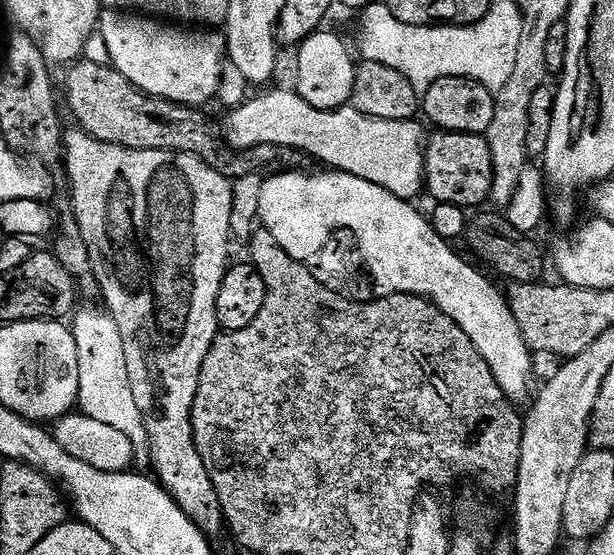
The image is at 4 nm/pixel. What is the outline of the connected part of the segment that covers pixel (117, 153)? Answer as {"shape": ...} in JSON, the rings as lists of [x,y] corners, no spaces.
{"shape":[[[80,127],[66,132],[63,137],[63,162],[69,168],[69,181],[73,184],[73,209],[71,215],[81,228],[81,237],[87,243],[93,274],[97,276],[100,296],[105,296],[107,313],[119,327],[123,337],[124,354],[127,359],[127,370],[131,379],[131,388],[135,393],[136,406],[142,411],[146,423],[147,439],[152,472],[162,488],[169,493],[171,499],[182,508],[182,511],[193,520],[206,535],[213,535],[223,529],[221,500],[203,467],[199,451],[193,438],[193,404],[199,387],[199,375],[203,367],[203,359],[207,359],[207,351],[211,351],[211,343],[219,335],[217,323],[217,300],[221,280],[225,278],[226,269],[230,268],[229,241],[231,242],[231,211],[233,210],[233,181],[224,177],[215,167],[211,167],[194,153],[176,153],[175,151],[139,151],[124,149],[111,143],[103,143],[95,139]]]}

